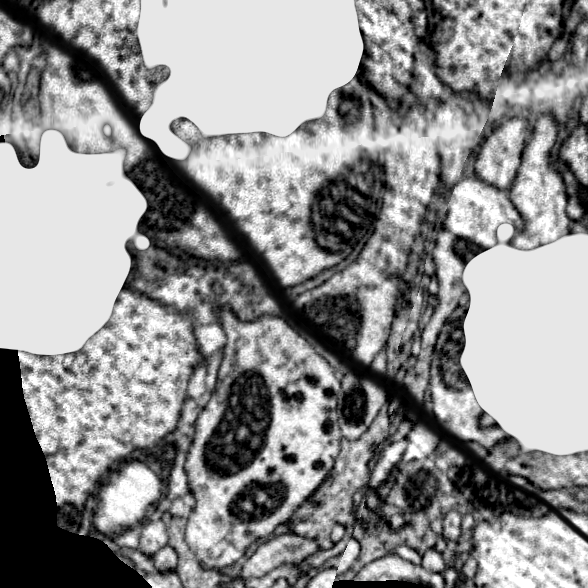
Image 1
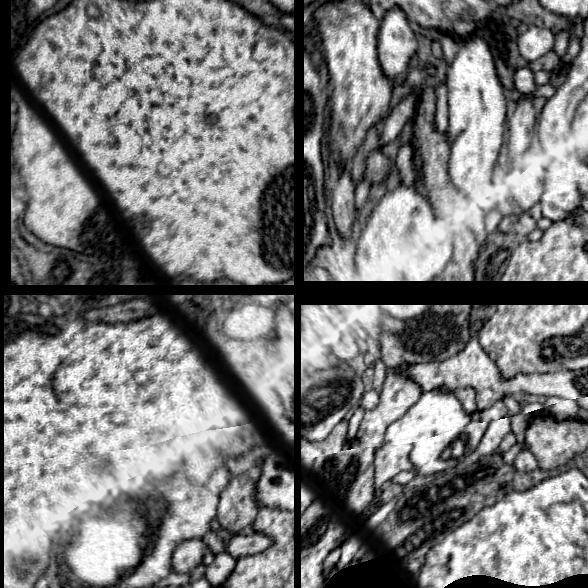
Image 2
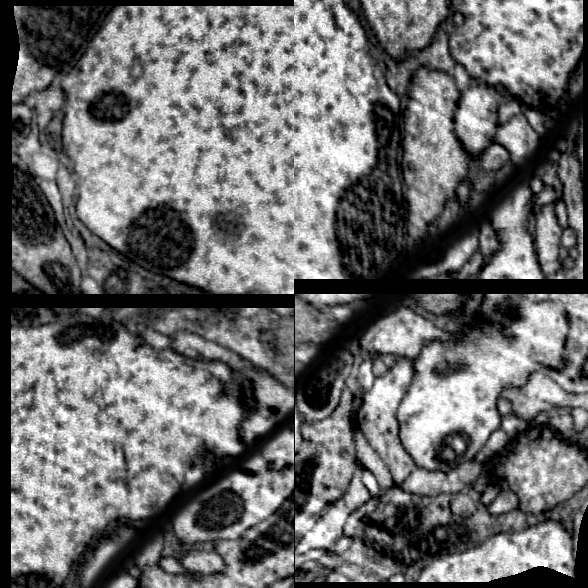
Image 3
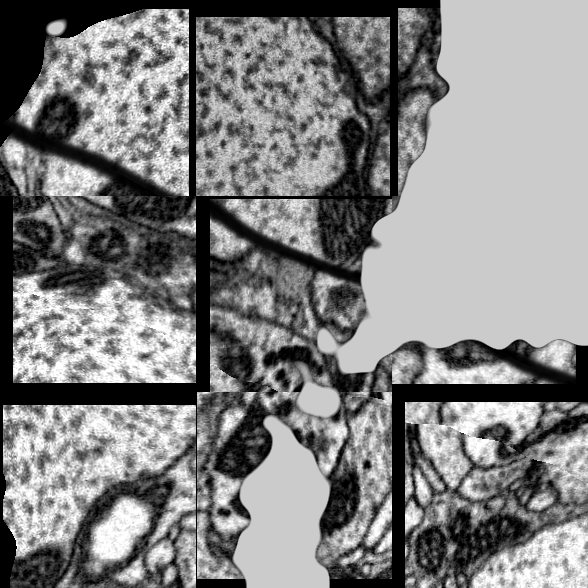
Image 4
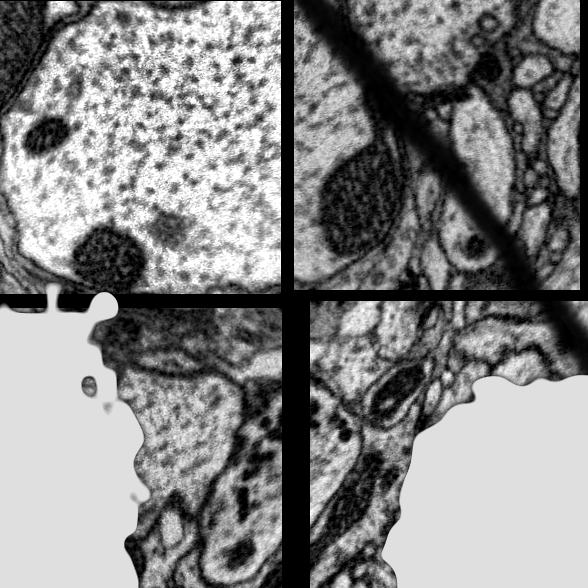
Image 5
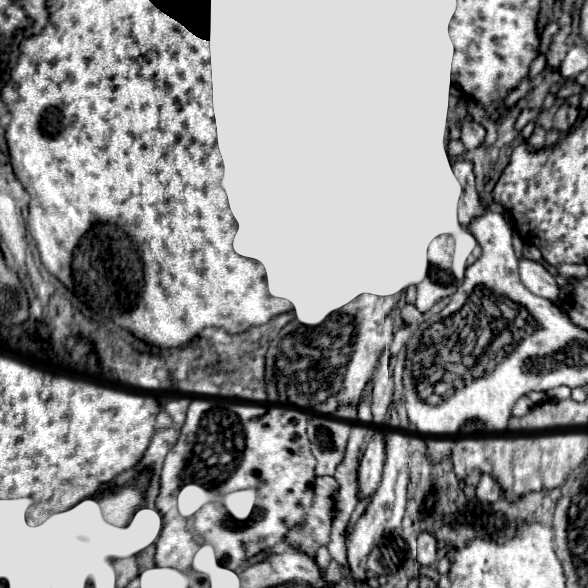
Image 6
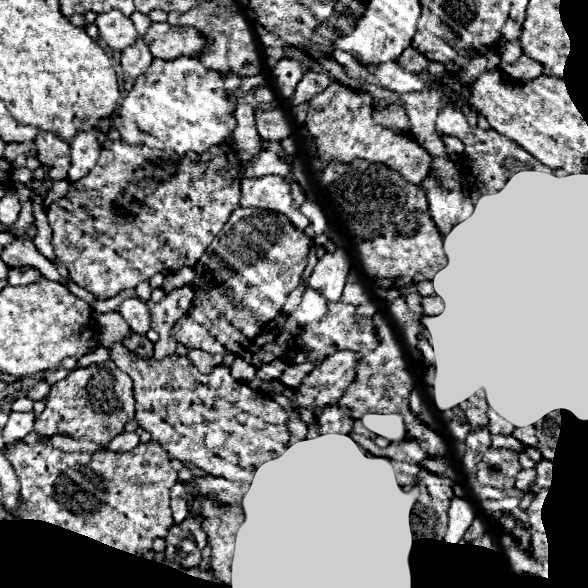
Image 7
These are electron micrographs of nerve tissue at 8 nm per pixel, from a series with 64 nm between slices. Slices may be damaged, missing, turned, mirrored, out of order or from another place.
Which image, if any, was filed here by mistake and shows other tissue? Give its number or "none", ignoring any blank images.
7

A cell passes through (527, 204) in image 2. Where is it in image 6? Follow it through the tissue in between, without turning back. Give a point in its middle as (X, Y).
(537, 279)

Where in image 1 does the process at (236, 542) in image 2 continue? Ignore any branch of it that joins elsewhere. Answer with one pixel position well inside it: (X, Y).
(288, 549)

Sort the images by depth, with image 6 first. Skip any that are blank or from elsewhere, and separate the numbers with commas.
6, 1, 4, 3, 5, 2

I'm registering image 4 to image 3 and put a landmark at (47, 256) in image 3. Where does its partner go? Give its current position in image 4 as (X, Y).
(32, 222)

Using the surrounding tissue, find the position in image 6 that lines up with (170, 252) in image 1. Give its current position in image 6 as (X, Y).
(125, 338)

